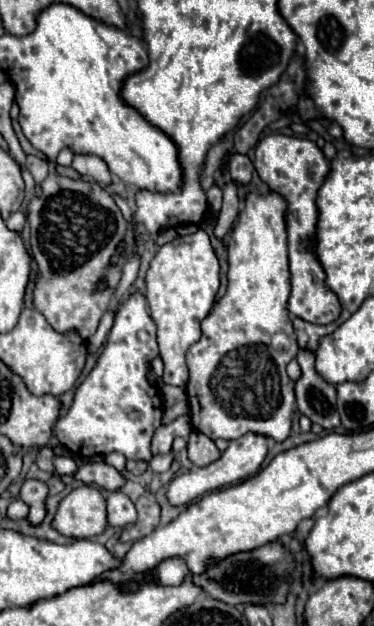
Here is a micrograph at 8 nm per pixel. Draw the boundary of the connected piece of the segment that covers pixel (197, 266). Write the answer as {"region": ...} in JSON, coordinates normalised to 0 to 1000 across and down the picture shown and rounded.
{"region":[[[535,364],[519,374],[481,377],[455,390],[439,390],[428,403],[401,419],[390,438],[390,479],[401,489],[401,505],[422,524],[422,556],[439,578],[439,610],[460,617],[497,617],[497,559],[535,543],[535,514],[556,505],[588,447],[588,422],[561,390],[556,374]]]}

